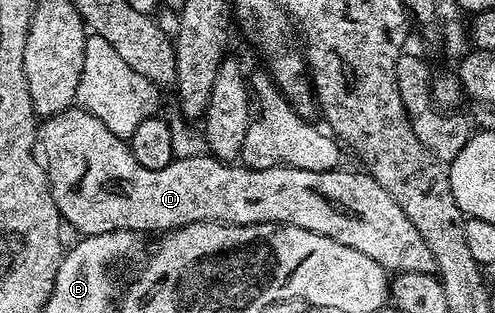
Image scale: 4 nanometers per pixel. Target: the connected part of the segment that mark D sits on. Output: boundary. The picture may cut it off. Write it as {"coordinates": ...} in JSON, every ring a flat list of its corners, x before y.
{"coordinates":[[80,107,44,118,40,122,39,153,61,220,68,228,70,225,78,229,81,237,124,229,134,230,141,235,145,232,164,235,184,225,204,221,222,221,228,225,294,225,303,231,335,239,343,243,343,247,355,247,355,251,363,251,363,255,375,259,375,263,393,275,437,272,435,255,431,255,431,247,427,247,423,235,415,231,415,223,403,215,403,207,399,207,399,203,395,203,395,199,387,195,383,187,379,187,368,171,352,173,346,167,331,171,307,171,285,165,255,171,246,169,240,163,220,161,212,155,179,157,162,169,148,169,139,163,139,159,135,159,122,138,111,135,111,131,107,131,107,127,103,127,95,115]]}

